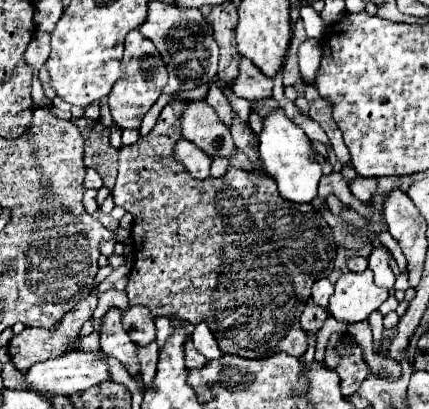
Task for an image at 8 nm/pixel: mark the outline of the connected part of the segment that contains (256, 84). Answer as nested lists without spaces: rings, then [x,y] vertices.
[[[246,56],[240,58],[238,76],[232,82],[232,92],[246,100],[260,100],[272,96],[272,78],[264,76]]]

